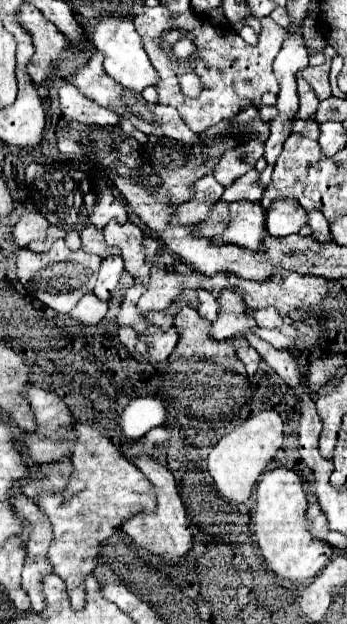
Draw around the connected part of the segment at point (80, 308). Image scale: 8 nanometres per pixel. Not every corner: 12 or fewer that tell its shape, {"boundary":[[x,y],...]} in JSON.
{"boundary":[[94,293],[70,311],[70,317],[96,325],[108,311],[108,301]]}

